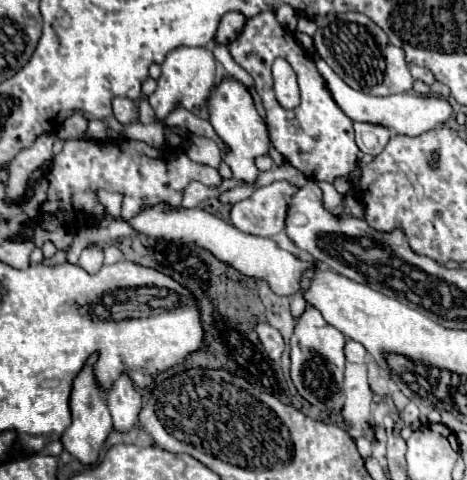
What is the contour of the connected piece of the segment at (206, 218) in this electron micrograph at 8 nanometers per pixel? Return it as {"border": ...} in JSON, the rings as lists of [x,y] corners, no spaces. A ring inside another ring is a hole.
{"border":[[[172,206],[144,208],[136,218],[130,220],[130,224],[136,232],[142,232],[152,238],[166,238],[174,242],[198,242],[202,248],[210,250],[218,260],[234,266],[242,274],[268,280],[270,288],[282,296],[292,296],[298,290],[300,276],[304,274],[306,268],[310,268],[310,262],[302,262],[292,252],[278,248],[272,240],[246,234],[200,208],[194,208],[194,210],[182,210]]]}

